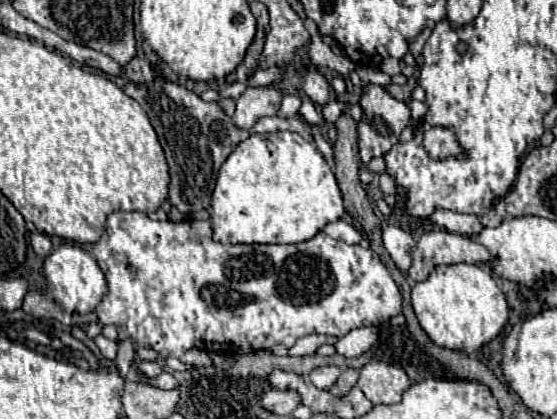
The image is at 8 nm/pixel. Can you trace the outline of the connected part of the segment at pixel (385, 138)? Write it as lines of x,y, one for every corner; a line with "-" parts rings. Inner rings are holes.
367,84
365,92
369,92
369,94
363,94
361,100
359,100
359,104
363,108
363,118
357,124
357,144
359,144
359,158
361,158
361,162
369,164
369,160
373,156
383,156
393,144
399,142
401,128
405,128
411,112
405,106
405,102
399,102
399,100
391,98
383,90
383,86

